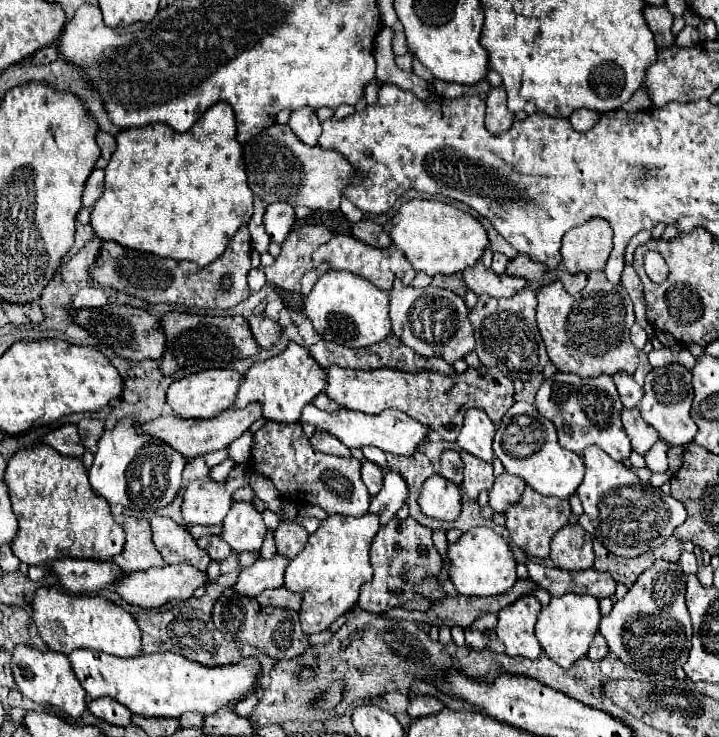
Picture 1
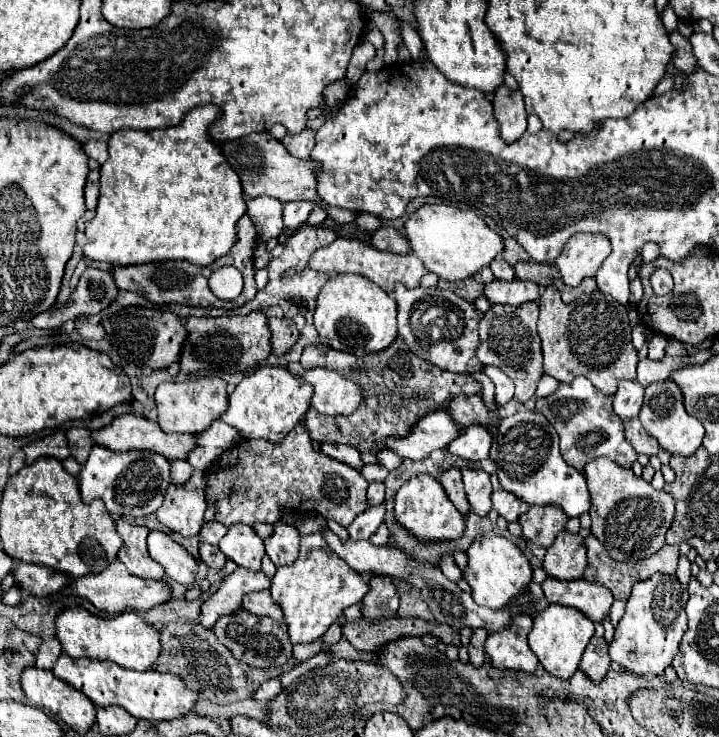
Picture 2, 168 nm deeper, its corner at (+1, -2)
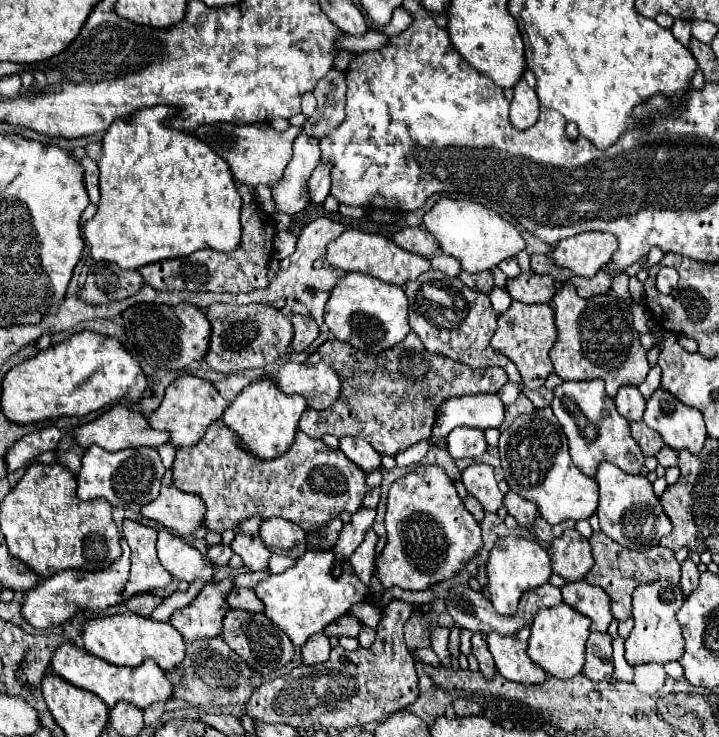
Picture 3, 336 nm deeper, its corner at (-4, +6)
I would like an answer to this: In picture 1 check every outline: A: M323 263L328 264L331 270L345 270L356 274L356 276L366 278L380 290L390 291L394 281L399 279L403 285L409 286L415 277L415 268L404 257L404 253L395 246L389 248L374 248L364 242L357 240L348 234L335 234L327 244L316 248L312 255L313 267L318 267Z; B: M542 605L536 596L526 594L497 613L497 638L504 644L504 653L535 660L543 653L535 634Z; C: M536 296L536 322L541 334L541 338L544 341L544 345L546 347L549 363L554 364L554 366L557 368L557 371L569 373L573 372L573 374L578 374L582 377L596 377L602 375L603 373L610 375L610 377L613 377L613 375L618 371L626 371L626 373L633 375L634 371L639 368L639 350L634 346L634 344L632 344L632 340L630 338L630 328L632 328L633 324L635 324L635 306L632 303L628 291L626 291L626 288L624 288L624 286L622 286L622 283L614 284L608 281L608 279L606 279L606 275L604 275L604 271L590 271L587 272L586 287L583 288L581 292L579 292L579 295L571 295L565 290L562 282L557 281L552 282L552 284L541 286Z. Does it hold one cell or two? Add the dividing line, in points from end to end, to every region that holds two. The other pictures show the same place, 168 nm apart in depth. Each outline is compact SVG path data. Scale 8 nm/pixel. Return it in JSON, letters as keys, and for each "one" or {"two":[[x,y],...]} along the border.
{"A":"one","B":"one","C":"one"}

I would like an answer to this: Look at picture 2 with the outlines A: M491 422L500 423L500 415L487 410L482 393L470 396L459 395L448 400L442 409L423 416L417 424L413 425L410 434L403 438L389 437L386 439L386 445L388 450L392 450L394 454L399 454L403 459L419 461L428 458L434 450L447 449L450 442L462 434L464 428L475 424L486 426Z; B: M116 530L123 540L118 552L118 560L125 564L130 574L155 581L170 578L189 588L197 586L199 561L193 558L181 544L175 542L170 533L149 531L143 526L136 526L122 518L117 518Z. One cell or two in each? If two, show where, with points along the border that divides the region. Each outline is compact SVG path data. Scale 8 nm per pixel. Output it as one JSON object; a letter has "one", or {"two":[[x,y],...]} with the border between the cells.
{"A":{"two":[[441,409],[453,418],[464,427]]},"B":{"two":[[150,531],[146,538],[147,551],[164,570],[166,578]]}}

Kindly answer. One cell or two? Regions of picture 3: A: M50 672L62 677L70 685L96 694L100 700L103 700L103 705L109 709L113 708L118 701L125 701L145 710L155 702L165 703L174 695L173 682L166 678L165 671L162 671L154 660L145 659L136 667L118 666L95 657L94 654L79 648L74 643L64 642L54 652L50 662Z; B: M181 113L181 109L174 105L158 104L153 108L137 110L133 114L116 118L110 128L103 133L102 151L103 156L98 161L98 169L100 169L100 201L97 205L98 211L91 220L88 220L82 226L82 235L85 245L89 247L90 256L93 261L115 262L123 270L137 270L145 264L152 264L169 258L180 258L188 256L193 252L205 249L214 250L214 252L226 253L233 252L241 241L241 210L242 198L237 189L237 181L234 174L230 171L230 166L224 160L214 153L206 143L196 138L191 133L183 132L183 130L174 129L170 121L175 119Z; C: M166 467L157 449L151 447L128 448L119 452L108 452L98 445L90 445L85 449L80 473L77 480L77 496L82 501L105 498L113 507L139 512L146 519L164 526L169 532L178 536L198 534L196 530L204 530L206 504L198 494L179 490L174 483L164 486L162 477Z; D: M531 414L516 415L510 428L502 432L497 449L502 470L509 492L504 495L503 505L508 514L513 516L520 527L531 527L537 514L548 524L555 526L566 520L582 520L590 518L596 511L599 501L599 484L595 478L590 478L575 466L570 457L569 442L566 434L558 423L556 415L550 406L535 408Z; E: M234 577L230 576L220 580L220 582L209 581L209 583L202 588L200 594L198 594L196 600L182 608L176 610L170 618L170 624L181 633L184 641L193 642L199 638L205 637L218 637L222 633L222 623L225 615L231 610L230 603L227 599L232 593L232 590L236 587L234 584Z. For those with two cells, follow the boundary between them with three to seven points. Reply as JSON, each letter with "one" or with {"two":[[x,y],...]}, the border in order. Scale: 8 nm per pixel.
{"A":"one","B":"one","C":{"two":[[163,485],[159,489],[157,496],[145,503],[139,511]]},"D":{"two":[[509,490],[511,489],[523,498],[529,499],[537,507],[538,513]]},"E":"one"}

